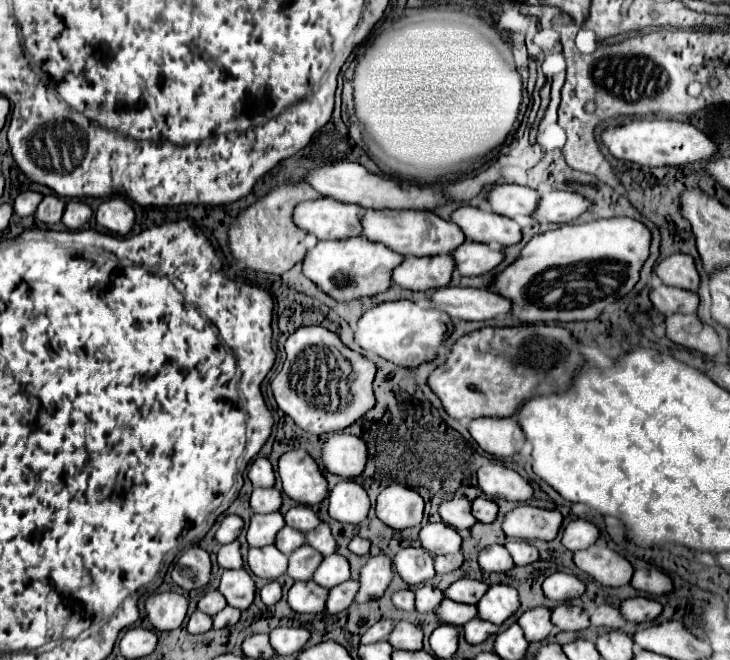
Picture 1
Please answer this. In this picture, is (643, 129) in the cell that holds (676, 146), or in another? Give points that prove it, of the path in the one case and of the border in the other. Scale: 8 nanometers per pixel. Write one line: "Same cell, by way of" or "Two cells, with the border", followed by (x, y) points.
Same cell, by way of (662, 135)

